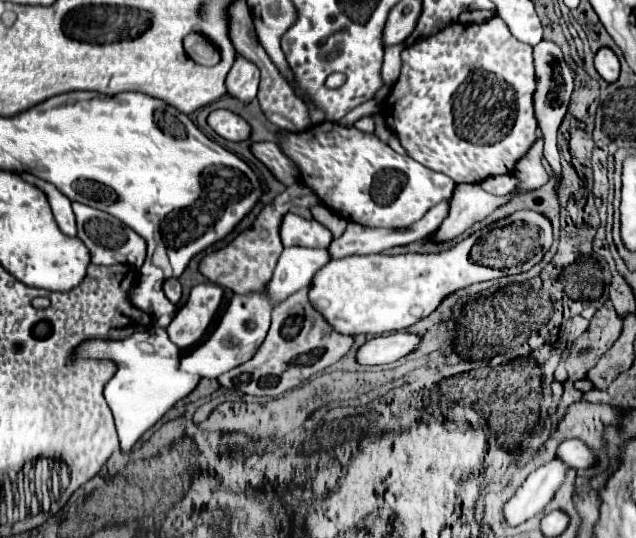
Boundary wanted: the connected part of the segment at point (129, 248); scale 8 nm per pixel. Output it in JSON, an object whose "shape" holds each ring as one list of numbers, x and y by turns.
{"shape":[[72,202,74,214,76,214,76,226,78,226,78,238,86,244,86,248,90,250,90,260,94,264,130,264,134,268,140,268,144,264,146,258,146,242,132,230,126,228,126,236,124,236,124,224,120,220,116,220,114,216,108,216,106,212,100,212,96,208,90,208,86,204,78,204]]}

